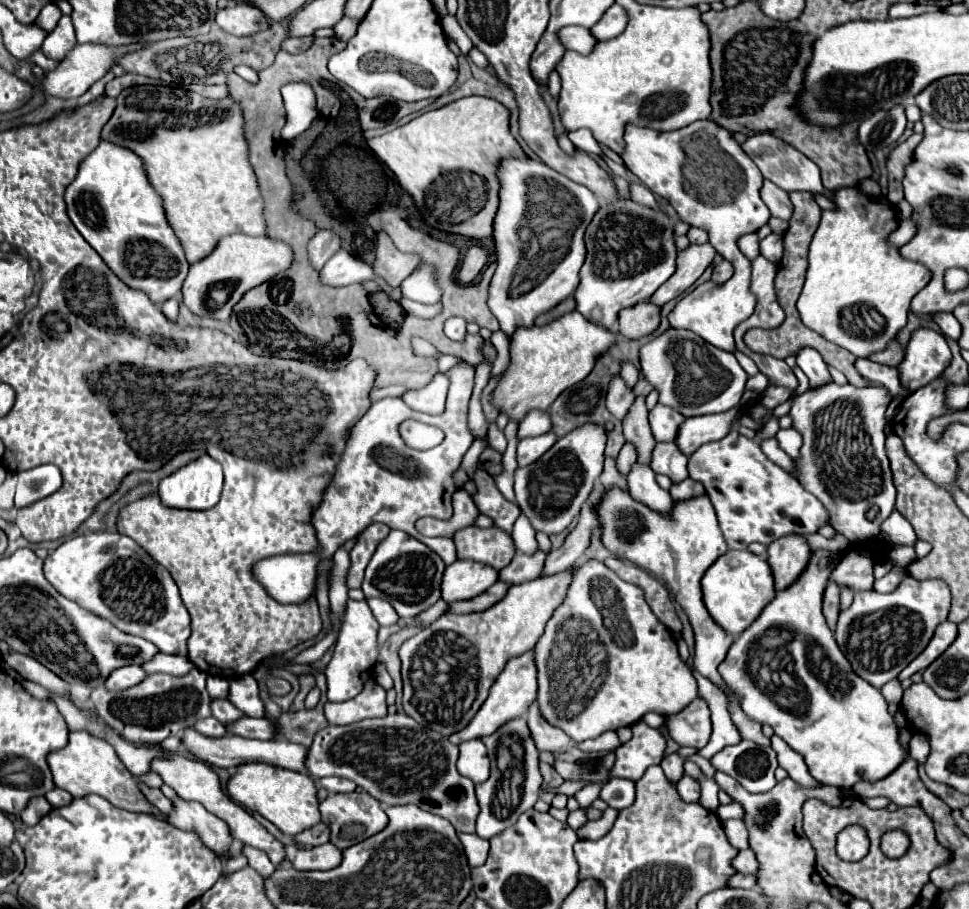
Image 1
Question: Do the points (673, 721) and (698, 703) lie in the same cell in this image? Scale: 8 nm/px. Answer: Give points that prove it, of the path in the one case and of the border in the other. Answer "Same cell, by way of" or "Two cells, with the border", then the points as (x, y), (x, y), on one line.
Same cell, by way of (685, 713)

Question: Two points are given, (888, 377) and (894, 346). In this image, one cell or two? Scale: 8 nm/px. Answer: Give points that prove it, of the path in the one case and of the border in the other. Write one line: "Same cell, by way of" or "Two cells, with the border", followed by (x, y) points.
Two cells, with the border (868, 359), (880, 365), (897, 368)

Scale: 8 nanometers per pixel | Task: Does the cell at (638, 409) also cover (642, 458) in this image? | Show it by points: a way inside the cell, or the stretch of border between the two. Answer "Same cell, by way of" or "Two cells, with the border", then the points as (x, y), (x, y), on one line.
Same cell, by way of (644, 434)

